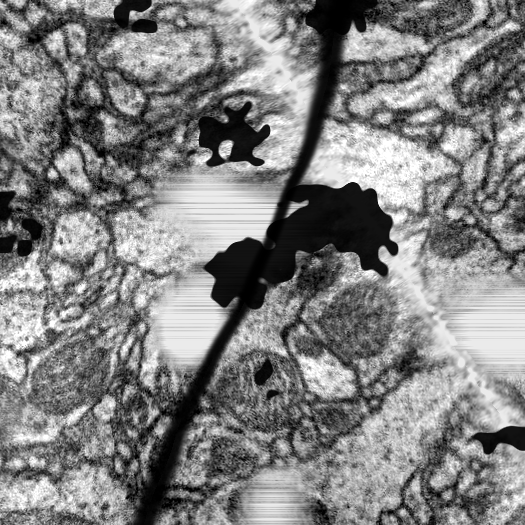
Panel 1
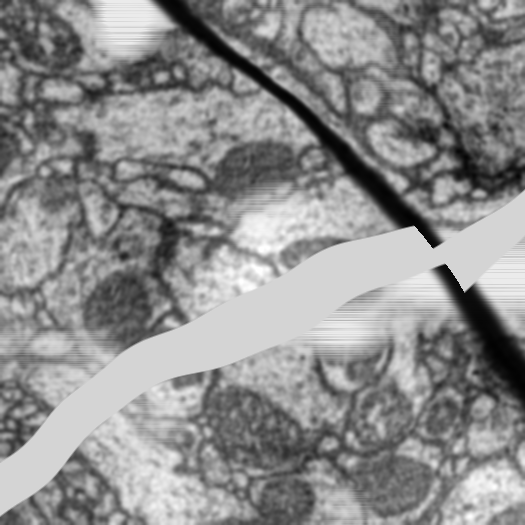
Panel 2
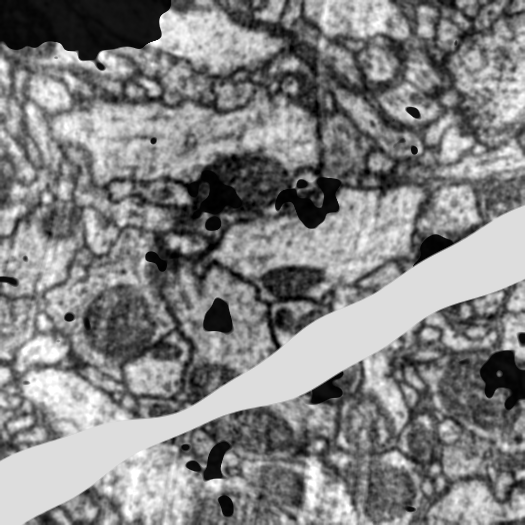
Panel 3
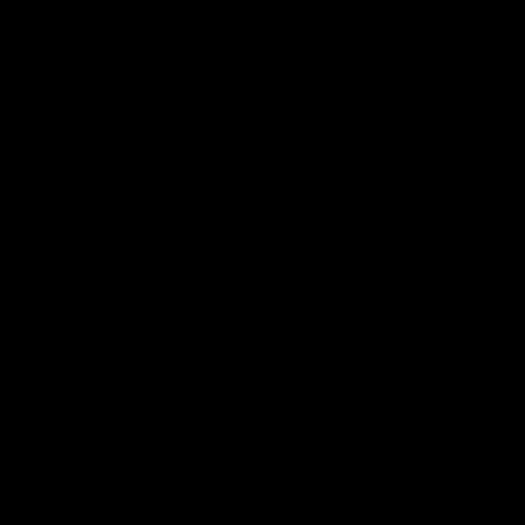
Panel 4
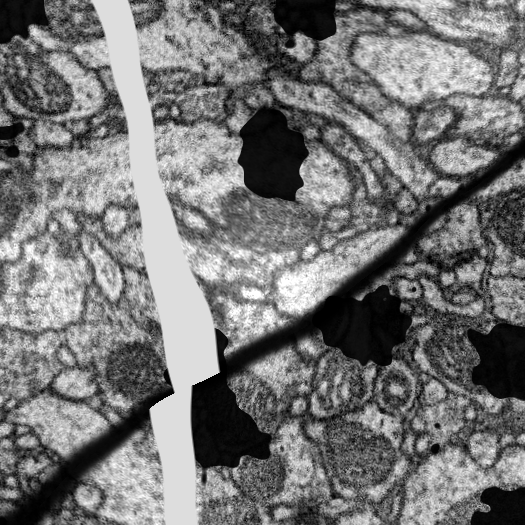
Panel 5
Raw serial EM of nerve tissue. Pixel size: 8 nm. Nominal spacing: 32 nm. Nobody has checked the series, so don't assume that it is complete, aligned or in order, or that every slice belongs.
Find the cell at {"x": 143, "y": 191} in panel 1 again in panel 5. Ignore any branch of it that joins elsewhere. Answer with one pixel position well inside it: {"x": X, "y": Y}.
{"x": 406, "y": 203}

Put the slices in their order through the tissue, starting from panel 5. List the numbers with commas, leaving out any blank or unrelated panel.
5, 2, 3, 1

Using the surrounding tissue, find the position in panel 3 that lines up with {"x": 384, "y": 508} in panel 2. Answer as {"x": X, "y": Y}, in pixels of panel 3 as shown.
{"x": 375, "y": 512}

